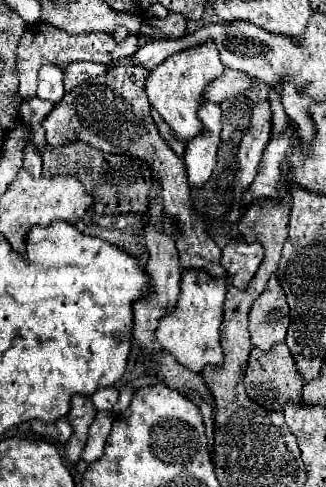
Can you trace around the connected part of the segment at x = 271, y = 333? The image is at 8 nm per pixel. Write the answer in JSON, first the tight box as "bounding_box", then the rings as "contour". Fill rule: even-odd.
{"bounding_box":[249,276,289,350],"contour":[[[271,276],[265,292],[253,302],[249,314],[249,332],[253,346],[267,350],[261,346],[261,342],[265,342],[265,346],[269,344],[269,348],[273,348],[275,344],[285,340],[287,326],[289,326],[289,306],[285,300],[285,292],[277,276]]]}

